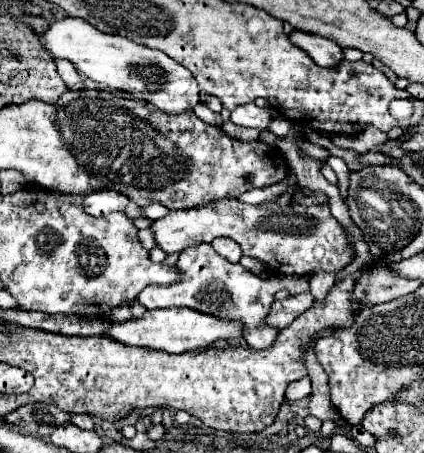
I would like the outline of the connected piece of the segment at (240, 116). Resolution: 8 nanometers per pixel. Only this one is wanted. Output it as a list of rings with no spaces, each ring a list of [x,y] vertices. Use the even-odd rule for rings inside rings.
[[[246,103],[232,111],[232,123],[242,125],[242,127],[266,129],[270,123],[270,113],[268,113],[268,109],[258,107],[256,103]]]

